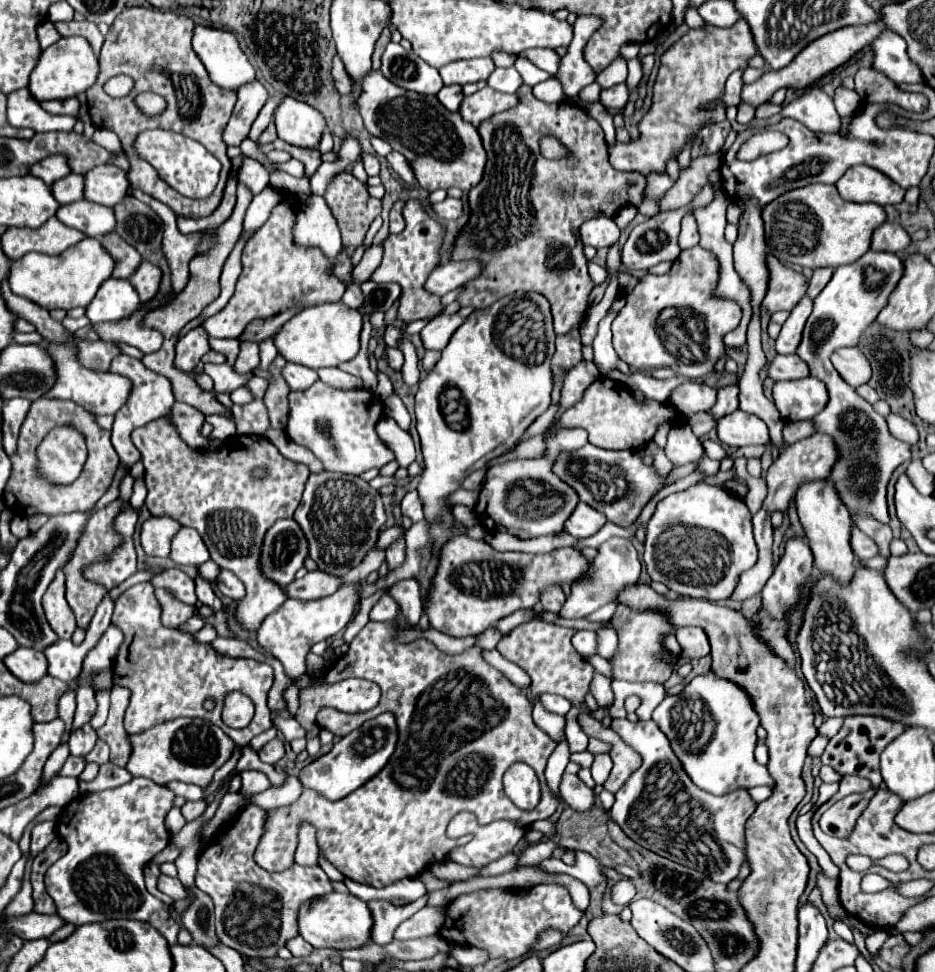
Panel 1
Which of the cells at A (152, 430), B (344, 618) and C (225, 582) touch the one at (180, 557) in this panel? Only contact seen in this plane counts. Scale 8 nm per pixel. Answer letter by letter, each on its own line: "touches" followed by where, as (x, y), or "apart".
A: touches (200, 537)
B: apart
C: apart

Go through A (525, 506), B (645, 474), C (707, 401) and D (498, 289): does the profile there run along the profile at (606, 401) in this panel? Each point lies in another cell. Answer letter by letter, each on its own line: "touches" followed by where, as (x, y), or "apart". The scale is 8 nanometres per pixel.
A: touches (575, 427)
B: touches (611, 449)
C: touches (676, 407)
D: apart

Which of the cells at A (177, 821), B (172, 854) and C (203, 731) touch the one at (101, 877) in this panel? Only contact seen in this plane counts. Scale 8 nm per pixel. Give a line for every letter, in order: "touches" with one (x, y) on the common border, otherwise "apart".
A: touches (165, 822)
B: touches (160, 851)
C: touches (150, 779)

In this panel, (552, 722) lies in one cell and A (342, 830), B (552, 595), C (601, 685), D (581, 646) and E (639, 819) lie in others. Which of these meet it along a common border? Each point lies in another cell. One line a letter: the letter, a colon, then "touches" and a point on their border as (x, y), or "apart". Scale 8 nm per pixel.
A: touches (537, 725)
B: apart
C: apart
D: apart
E: apart

